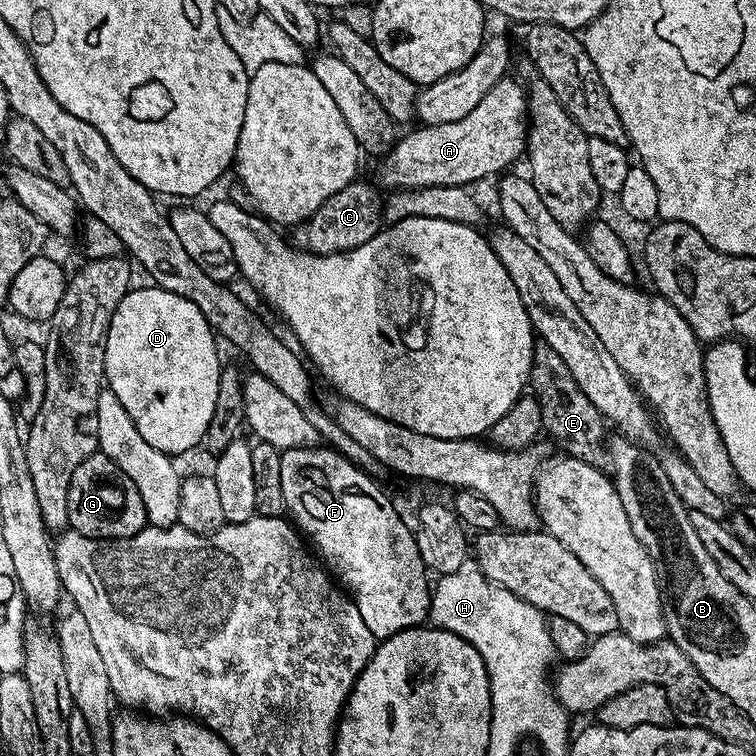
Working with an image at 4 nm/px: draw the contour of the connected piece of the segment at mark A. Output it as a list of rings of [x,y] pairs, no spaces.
[[[505,78],[490,89],[466,118],[458,118],[458,122],[416,126],[413,132],[405,136],[403,133],[392,145],[391,152],[379,161],[379,183],[388,190],[472,186],[475,180],[495,177],[511,169],[508,167],[525,155],[527,143],[528,94],[525,85],[519,79]]]

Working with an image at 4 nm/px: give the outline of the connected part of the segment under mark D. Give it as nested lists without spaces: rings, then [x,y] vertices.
[[[136,286],[127,292],[122,302],[118,302],[114,318],[110,318],[104,355],[104,379],[110,391],[118,394],[118,402],[126,406],[126,414],[130,414],[134,426],[138,426],[138,434],[142,434],[142,438],[146,438],[154,450],[176,458],[179,452],[188,452],[195,444],[197,447],[203,441],[206,426],[210,426],[222,367],[220,352],[216,349],[218,336],[192,300],[170,294],[170,290],[147,287]]]

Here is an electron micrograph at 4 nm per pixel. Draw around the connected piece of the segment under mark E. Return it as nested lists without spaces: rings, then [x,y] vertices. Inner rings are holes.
[[[537,342],[532,355],[530,388],[542,410],[544,432],[557,444],[561,453],[578,458],[587,464],[599,465],[606,456],[606,421],[594,403],[586,398],[570,374],[569,367],[550,345]]]

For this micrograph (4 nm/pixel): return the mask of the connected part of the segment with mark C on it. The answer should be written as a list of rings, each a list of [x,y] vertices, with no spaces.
[[[357,178],[352,183],[342,186],[338,194],[330,194],[318,210],[306,222],[308,228],[307,251],[315,256],[329,256],[339,252],[349,252],[374,238],[382,231],[384,219],[384,201],[382,192],[375,183],[363,184],[363,179]]]

